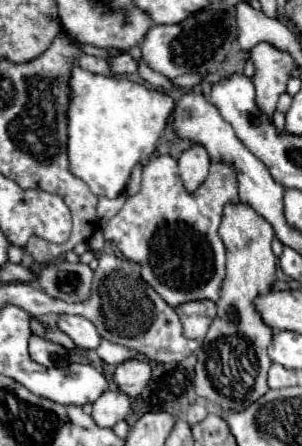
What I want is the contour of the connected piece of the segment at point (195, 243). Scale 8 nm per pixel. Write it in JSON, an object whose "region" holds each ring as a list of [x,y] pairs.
{"region":[[[160,155],[156,159],[150,159],[144,165],[140,191],[134,197],[128,197],[124,207],[118,211],[118,215],[100,229],[106,241],[112,241],[128,261],[134,261],[142,267],[140,269],[142,279],[172,309],[176,309],[182,303],[188,303],[190,299],[192,301],[198,301],[198,299],[218,301],[222,293],[222,281],[226,277],[226,253],[224,253],[224,243],[218,237],[218,225],[220,225],[226,203],[238,203],[238,201],[240,201],[238,179],[236,179],[236,169],[232,163],[214,161],[206,181],[194,193],[188,193],[178,175],[176,159],[172,159],[170,155]]]}

